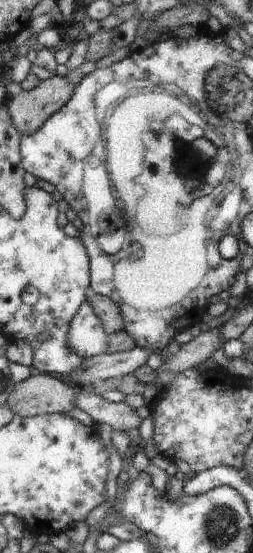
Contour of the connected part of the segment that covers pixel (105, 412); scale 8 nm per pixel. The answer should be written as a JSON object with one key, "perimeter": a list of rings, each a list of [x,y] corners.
{"perimeter":[[[90,387],[79,388],[75,405],[87,413],[94,424],[105,423],[113,430],[129,431],[133,427],[139,427],[140,424],[140,419],[134,409],[131,409],[124,402],[105,401]]]}

